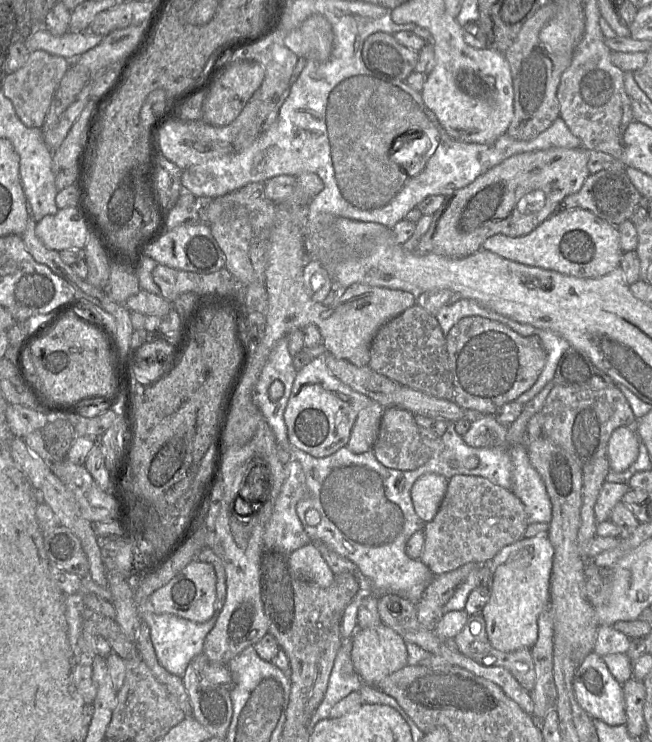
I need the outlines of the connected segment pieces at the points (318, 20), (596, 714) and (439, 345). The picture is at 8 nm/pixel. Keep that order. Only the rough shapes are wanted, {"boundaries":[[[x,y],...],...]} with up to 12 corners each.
{"boundaries":[[[314,14],[289,31],[284,43],[298,57],[331,56],[331,23]],[[588,654],[573,690],[592,718],[626,724],[623,685]],[[415,304],[376,333],[368,366],[454,399],[445,336]]]}

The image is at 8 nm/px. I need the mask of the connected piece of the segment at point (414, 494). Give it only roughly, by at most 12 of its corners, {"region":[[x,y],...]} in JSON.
{"region":[[435,473],[412,486],[416,514],[425,523],[436,516],[448,479]]}

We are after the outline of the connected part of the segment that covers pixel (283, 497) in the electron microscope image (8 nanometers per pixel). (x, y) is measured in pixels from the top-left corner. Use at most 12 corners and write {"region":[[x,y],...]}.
{"region":[[298,461],[265,526],[265,545],[292,553],[311,542],[296,513],[307,486]]}

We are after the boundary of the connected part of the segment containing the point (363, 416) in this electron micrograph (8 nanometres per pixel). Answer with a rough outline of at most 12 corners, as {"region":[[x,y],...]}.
{"region":[[384,407],[362,409],[347,447],[355,454],[372,450]]}

